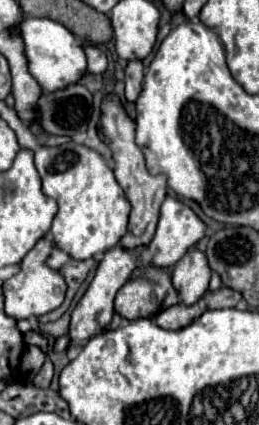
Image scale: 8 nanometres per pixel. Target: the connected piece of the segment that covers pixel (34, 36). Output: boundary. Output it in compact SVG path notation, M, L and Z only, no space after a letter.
M25 17L25 21L21 23L21 35L25 41L25 55L29 61L31 75L39 81L43 91L53 93L59 89L67 89L69 85L75 85L85 77L87 73L85 49L77 43L75 35L59 21L47 17L43 19Z

